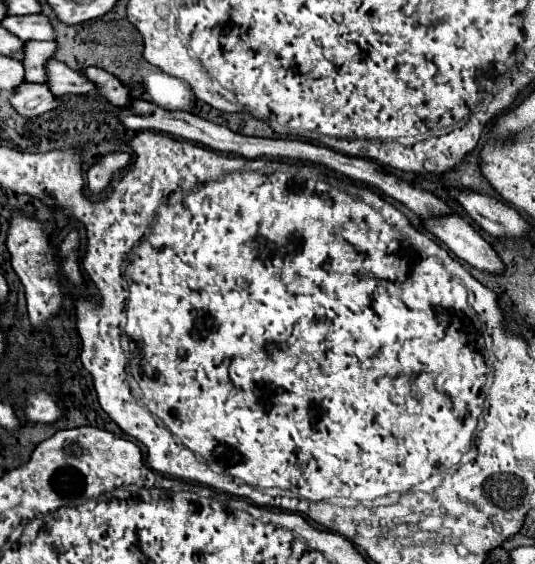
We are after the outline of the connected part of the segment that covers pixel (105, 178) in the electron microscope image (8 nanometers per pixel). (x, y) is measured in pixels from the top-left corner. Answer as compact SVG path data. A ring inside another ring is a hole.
M110 152L106 156L100 156L90 168L88 168L88 190L92 194L100 194L110 186L112 176L126 168L130 164L132 156L128 152Z

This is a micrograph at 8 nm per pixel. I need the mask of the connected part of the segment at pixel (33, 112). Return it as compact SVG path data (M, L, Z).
M24 82L12 90L12 96L8 102L20 116L34 118L50 110L50 106L54 106L54 96L50 94L50 90L46 90L46 84Z

